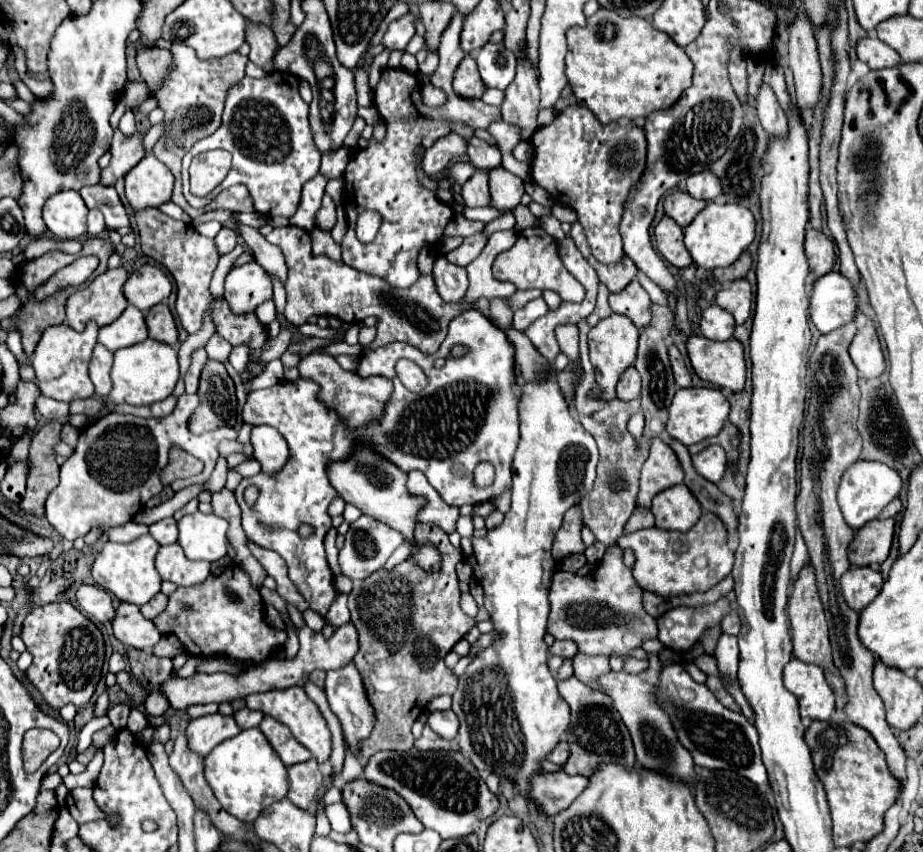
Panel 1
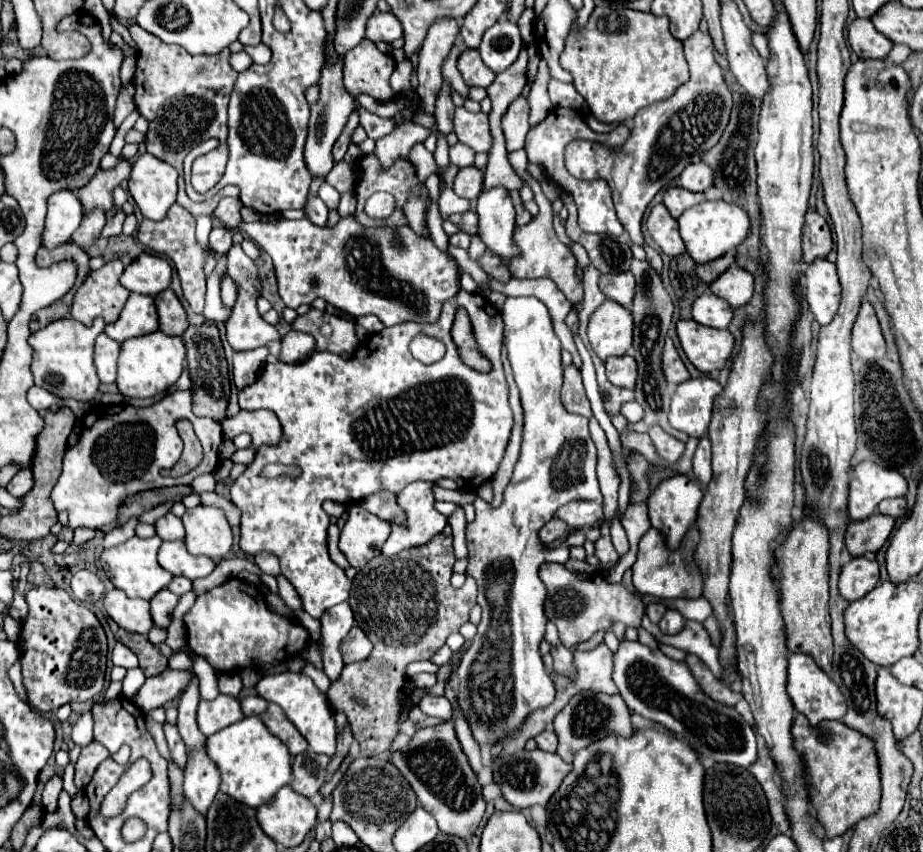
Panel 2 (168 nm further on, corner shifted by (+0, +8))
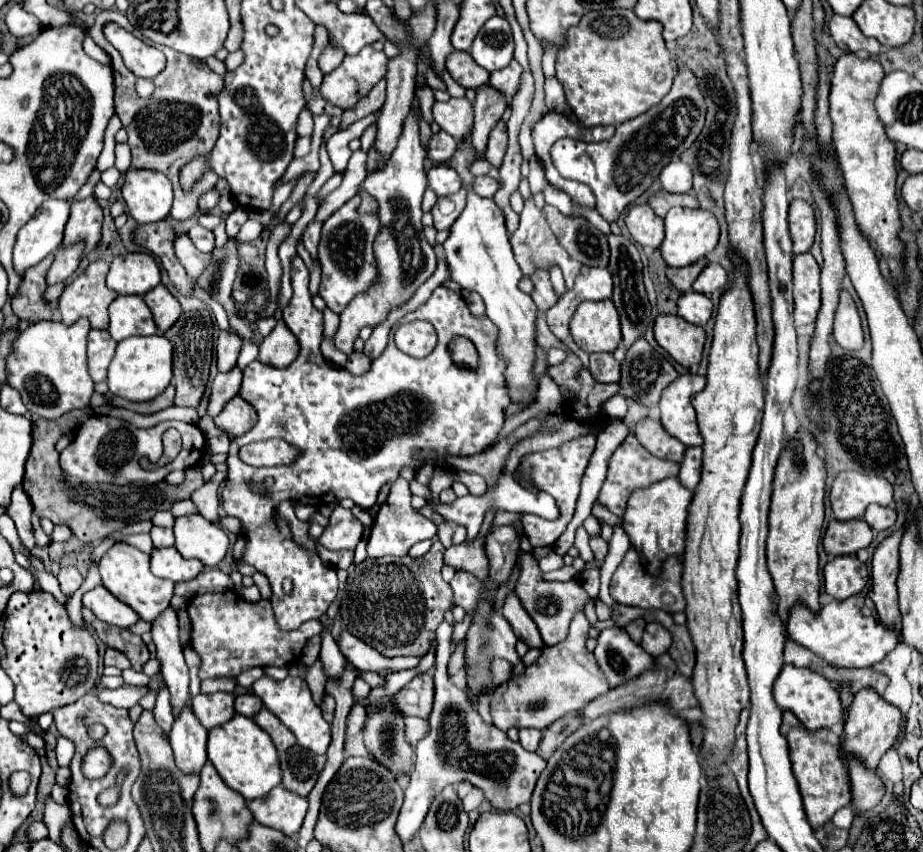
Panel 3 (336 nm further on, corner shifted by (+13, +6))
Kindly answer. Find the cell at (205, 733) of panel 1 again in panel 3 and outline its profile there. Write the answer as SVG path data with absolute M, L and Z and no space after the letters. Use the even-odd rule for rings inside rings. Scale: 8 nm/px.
M212 693L212 695L196 695L192 699L192 713L200 721L202 727L212 729L216 725L224 725L234 717L234 695L230 693Z

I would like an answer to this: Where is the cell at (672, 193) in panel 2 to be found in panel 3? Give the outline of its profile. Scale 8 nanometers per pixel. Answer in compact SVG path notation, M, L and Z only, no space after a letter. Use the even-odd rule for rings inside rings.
M658 191L650 197L650 207L654 209L654 213L658 217L664 217L668 213L668 209L672 209L674 205L682 205L682 207L692 207L696 209L698 207L698 201L692 197L692 195L672 195L672 193L666 193L666 191Z

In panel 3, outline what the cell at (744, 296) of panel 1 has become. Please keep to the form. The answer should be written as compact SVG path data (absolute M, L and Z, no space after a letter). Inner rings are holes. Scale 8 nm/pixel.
M708 263L700 273L700 277L694 281L694 291L710 297L712 293L726 289L726 283L728 283L726 271L718 263Z

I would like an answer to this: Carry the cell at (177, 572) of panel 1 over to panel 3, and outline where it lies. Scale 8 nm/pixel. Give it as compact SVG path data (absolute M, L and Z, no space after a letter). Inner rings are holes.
M154 547L150 553L150 565L156 577L170 579L174 583L190 581L204 571L204 565L198 559L184 559L174 547L166 549Z

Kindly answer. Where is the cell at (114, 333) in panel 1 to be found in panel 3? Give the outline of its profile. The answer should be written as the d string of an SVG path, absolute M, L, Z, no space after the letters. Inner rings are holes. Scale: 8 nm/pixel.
M120 295L110 305L108 333L114 341L122 341L132 335L156 335L152 313L142 297Z

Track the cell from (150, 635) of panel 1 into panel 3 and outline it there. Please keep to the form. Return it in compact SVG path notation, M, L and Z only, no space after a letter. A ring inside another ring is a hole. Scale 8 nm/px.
M102 585L94 587L92 591L84 593L82 597L84 607L88 607L100 621L106 621L110 625L116 627L132 627L140 617L136 615L136 611L132 611L126 603L120 603L108 589L104 589Z

